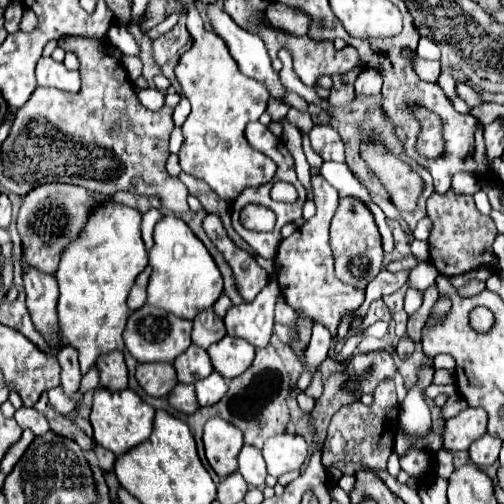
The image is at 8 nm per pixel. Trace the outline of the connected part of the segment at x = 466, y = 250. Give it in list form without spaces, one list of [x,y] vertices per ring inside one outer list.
[[[452,189],[444,195],[432,193],[428,199],[428,217],[434,223],[430,239],[428,239],[430,261],[438,269],[438,273],[442,273],[446,277],[454,277],[454,275],[464,275],[468,271],[474,271],[474,269],[486,265],[486,267],[492,267],[496,271],[496,275],[502,277],[498,259],[492,253],[496,225],[494,225],[492,217],[482,215],[476,209],[472,197],[456,195]]]

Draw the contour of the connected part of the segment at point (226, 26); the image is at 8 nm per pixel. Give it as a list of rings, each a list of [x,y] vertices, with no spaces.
[[[208,5],[208,23],[212,31],[224,39],[230,49],[230,55],[238,63],[240,71],[252,79],[262,81],[262,85],[270,91],[272,97],[282,99],[284,85],[280,83],[278,73],[274,73],[266,45],[254,33],[240,29],[230,15],[220,5]]]

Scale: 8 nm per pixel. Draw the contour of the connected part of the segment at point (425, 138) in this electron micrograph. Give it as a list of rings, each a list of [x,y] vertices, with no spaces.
[[[410,105],[414,119],[420,125],[420,133],[418,133],[418,153],[424,159],[436,159],[442,151],[444,151],[444,139],[442,139],[442,119],[440,115],[418,107],[418,105]]]

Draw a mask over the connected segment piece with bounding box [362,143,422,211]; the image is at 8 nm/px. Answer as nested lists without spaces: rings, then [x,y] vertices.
[[[362,143],[362,159],[386,185],[392,203],[402,211],[414,211],[422,191],[422,179],[404,161],[388,153],[384,145]]]

